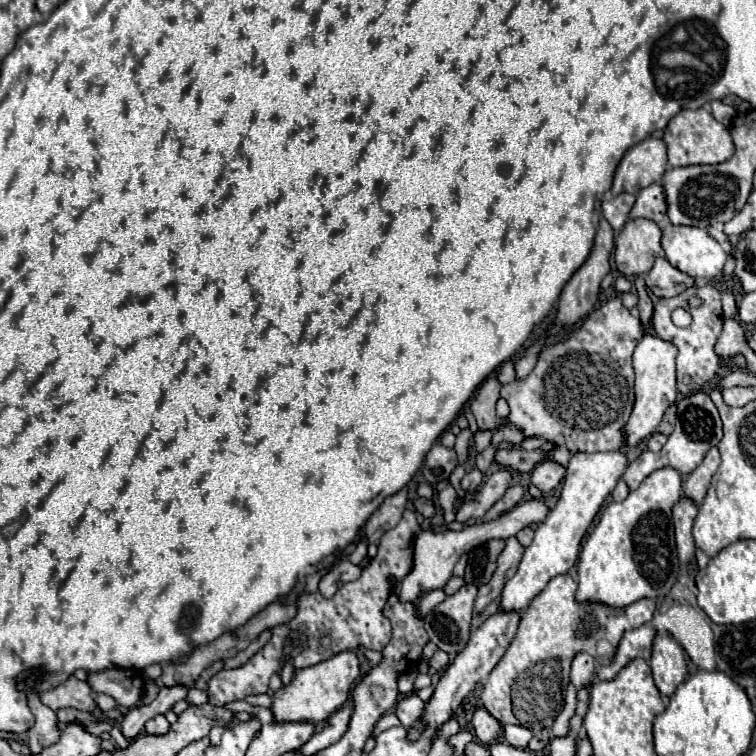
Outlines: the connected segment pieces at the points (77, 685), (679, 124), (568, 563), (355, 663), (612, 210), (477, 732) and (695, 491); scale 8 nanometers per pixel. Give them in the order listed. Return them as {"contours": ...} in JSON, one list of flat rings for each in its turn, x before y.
{"contours":[[[74,675,60,687,40,693,40,701,54,711,58,711,62,707,72,707,72,709,92,713,96,709,96,701,94,701,90,685,86,681,76,679]],[[682,109,674,115,664,129,664,141,668,145,668,163,672,167,716,165,730,159,736,151,728,127,718,123,706,109]],[[606,451,606,453,576,453,572,455,566,477,562,485,560,499,554,509,546,515,534,533,532,543,526,547,516,575,506,583,502,591,502,609,504,611,522,611,556,575,568,573,578,559,580,543,592,525,598,509,606,497,614,491,618,479,622,477,628,465,628,455,624,451]],[[342,651,328,661,300,669,294,673,292,683,274,693,272,711,276,721,312,721,322,723,338,711,350,697,354,683,360,679,360,659,352,651]],[[618,195,618,197,602,203,604,217,606,217,606,221,612,225,614,231,620,231,620,229,624,227,624,221,628,219,630,209,632,209,632,205,624,201,624,195]],[[478,705,472,709,472,733,482,745,492,745,504,733,504,727,496,717]],[[712,447,706,453,704,461,688,475,688,479,684,483,684,497,692,499,696,505,700,505,704,501,704,495,710,487,710,479,716,473,718,465,720,465,720,453,716,447]]]}

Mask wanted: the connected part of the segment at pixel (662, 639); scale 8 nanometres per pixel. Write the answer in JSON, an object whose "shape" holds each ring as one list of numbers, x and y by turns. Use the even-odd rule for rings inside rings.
{"shape":[[658,631,652,641,652,657,650,669,654,673,656,687,662,695,670,697,672,691,688,677,684,649,664,631]]}

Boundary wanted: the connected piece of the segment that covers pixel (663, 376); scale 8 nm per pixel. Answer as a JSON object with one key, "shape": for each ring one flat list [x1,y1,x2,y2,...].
{"shape":[[646,333,642,337,642,341,636,345,634,349,634,371,636,371,636,401,634,401,634,409,630,415,630,421,626,425,626,441,628,445,638,445,642,439,646,439,648,435,658,431,658,425,664,417,664,411,668,409,670,403,676,401,676,345,670,341,660,339,658,335]]}

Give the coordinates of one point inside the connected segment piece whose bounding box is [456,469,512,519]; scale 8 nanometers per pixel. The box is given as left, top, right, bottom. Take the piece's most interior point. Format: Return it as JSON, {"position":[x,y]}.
{"position":[496,485]}

